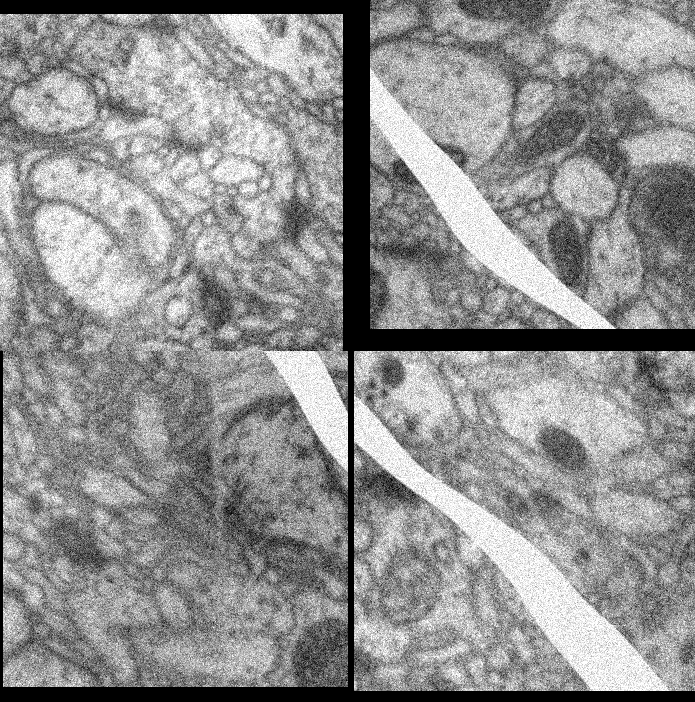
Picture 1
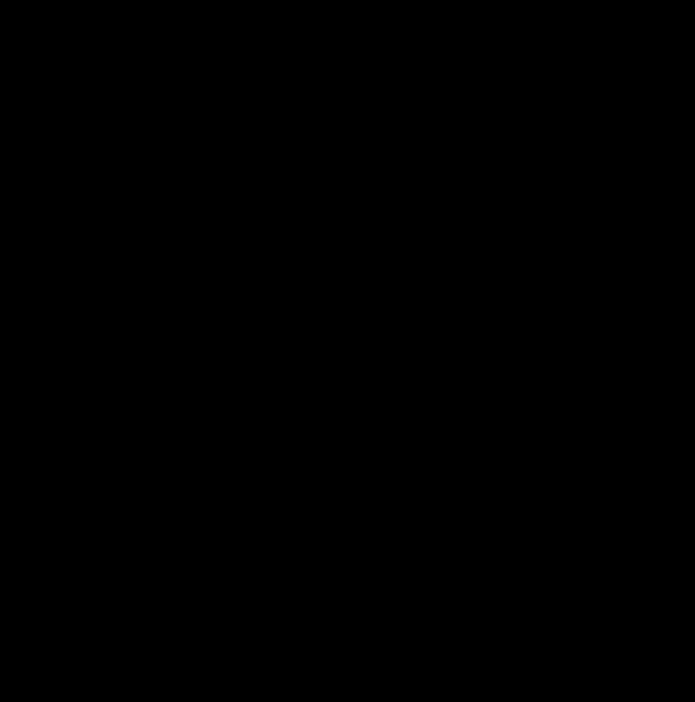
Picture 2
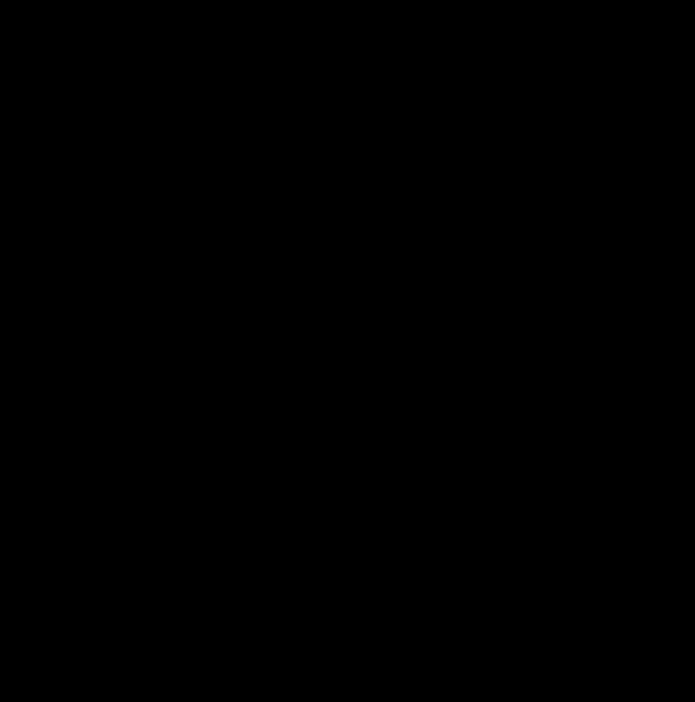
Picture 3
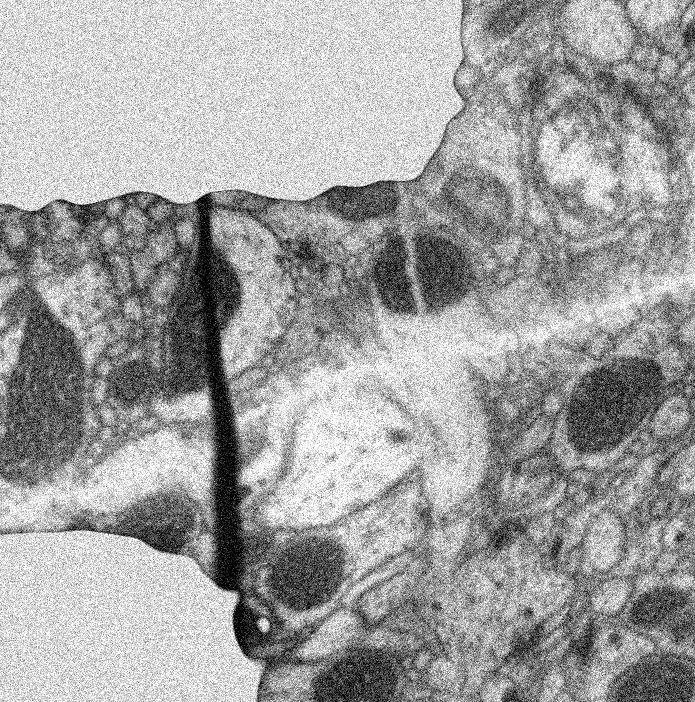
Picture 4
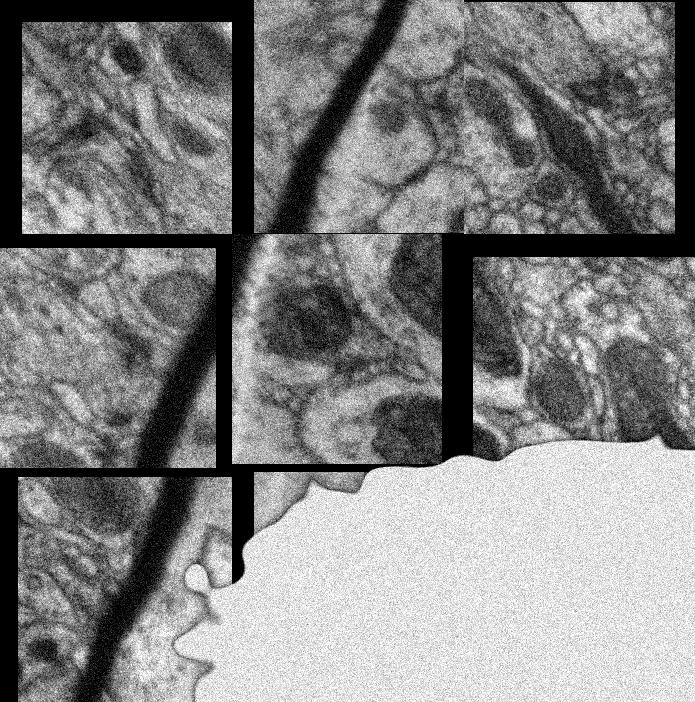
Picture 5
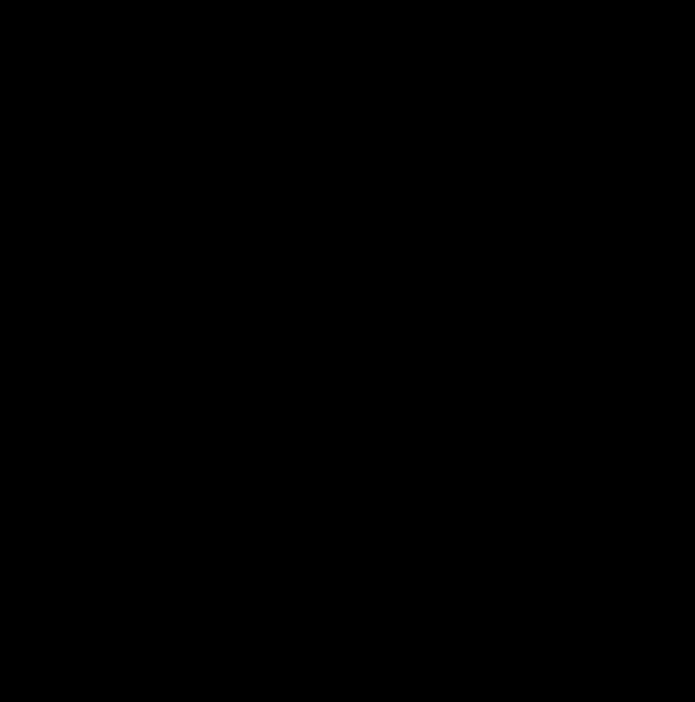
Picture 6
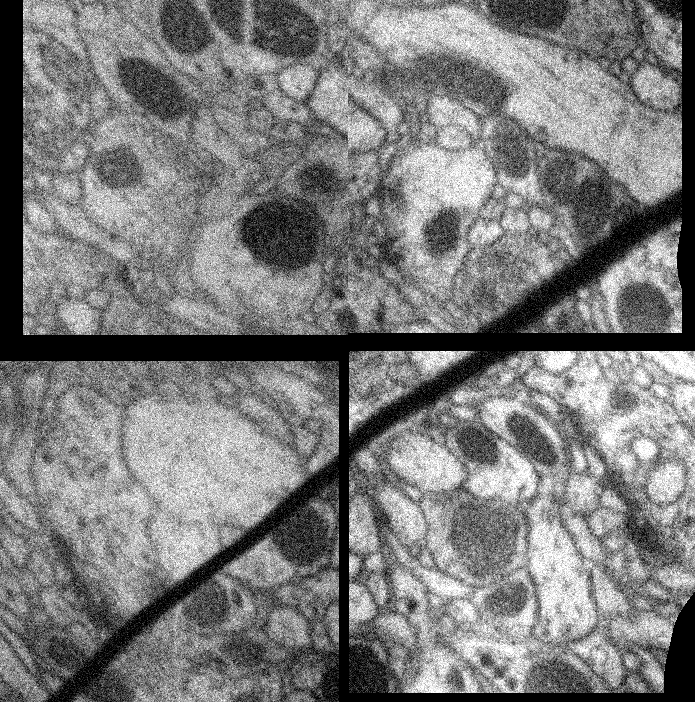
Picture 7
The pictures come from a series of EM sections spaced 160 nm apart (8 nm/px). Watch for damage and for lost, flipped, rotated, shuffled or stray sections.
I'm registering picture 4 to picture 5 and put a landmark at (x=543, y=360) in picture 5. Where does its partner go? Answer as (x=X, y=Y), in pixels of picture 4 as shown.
(x=157, y=352)

